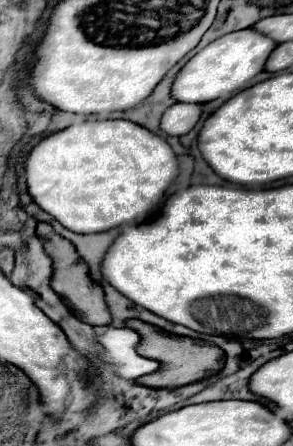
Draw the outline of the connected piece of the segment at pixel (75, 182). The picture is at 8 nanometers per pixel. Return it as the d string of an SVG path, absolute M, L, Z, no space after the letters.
M85 120L81 124L71 124L65 130L43 138L25 160L27 190L33 202L57 218L57 222L67 226L67 230L75 230L79 234L145 222L157 212L161 196L177 172L177 158L171 146L157 134L129 120Z

